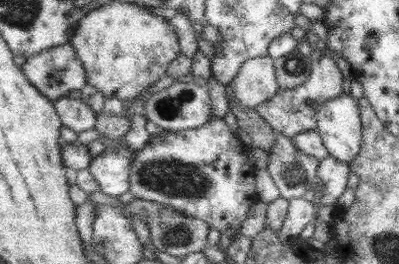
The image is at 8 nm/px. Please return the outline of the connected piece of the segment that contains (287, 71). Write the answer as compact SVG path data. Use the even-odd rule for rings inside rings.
M298 48L289 52L285 56L274 59L274 66L276 67L276 76L278 84L281 88L296 88L299 85L304 84L311 75L311 62L312 56L307 56L303 51L299 51Z

